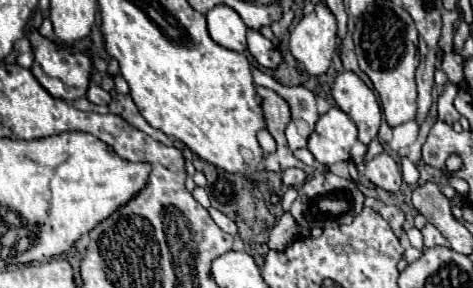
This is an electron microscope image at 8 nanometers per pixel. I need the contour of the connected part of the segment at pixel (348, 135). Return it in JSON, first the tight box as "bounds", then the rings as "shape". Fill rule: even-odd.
{"bounds":[309,108,357,166],"shape":[[[329,108],[319,116],[313,134],[309,136],[309,152],[317,162],[329,166],[335,162],[349,160],[349,150],[357,142],[357,128],[353,120],[335,108]]]}

